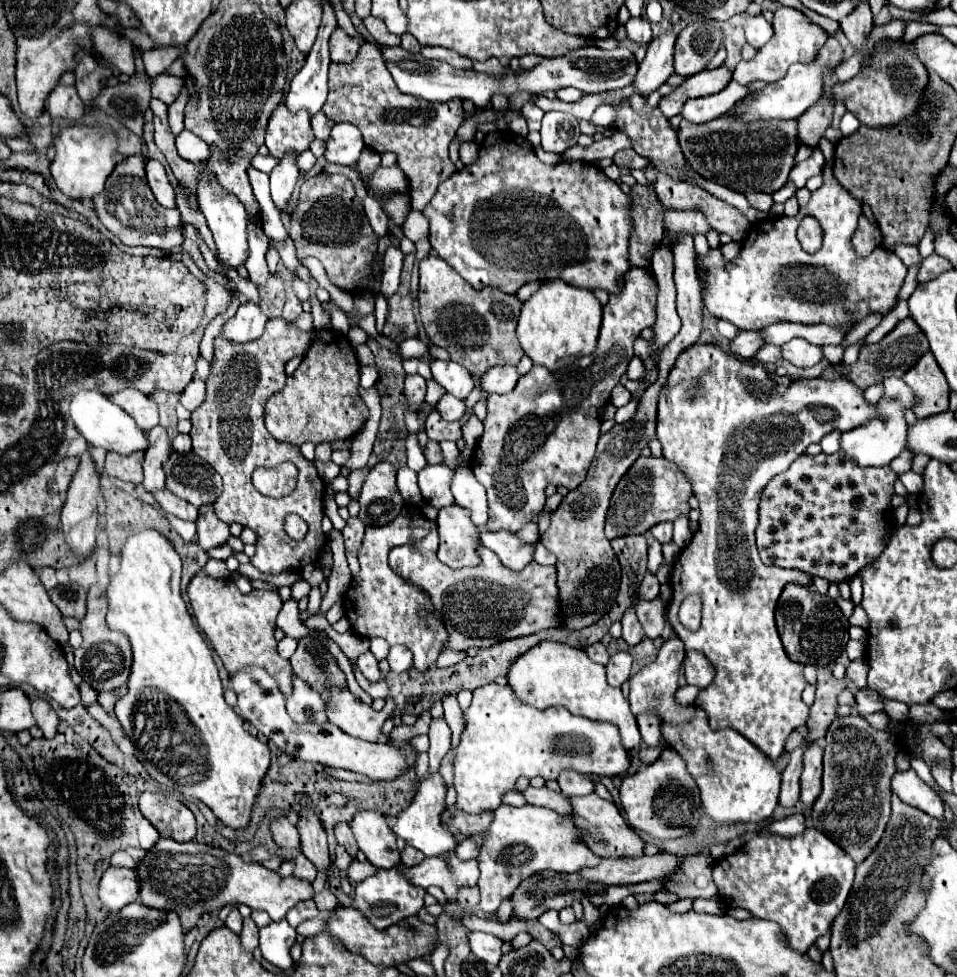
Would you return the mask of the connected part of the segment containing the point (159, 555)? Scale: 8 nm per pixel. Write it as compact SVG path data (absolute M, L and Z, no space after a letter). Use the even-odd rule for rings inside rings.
M142 530L138 534L132 534L122 552L120 552L120 570L116 574L110 576L110 584L106 588L106 600L108 600L108 614L106 614L106 624L108 628L112 630L118 630L122 634L128 636L130 640L130 646L132 646L132 670L130 670L130 678L128 678L128 692L122 700L116 702L116 716L126 732L126 736L130 738L130 742L134 744L134 750L136 750L136 758L144 764L144 768L148 770L148 774L158 780L160 784L166 784L168 788L172 790L178 790L182 792L184 796L196 796L198 800L202 800L214 814L216 818L220 818L226 826L232 826L232 828L244 828L250 820L250 808L254 804L254 798L256 798L256 792L260 788L260 782L268 770L268 764L270 764L270 750L266 744L262 744L260 740L256 740L250 732L244 730L244 720L226 704L224 700L224 690L222 690L222 682L220 682L220 676L218 676L218 668L214 664L214 658L212 658L212 652L208 648L208 644L204 642L202 634L198 632L198 628L194 626L192 622L192 616L188 614L188 608L180 596L180 570L182 570L182 560L176 552L176 548L170 544L170 540L166 540L158 530Z

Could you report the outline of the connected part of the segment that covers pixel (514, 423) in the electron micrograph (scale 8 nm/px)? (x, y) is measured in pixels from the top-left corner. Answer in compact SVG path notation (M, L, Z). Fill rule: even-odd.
M632 268L626 276L624 276L624 290L620 296L610 296L610 302L604 306L604 316L602 316L602 328L600 328L600 338L598 338L598 346L596 350L590 354L590 356L582 356L578 358L578 368L564 368L564 380L560 382L552 372L540 368L538 364L532 366L532 370L528 374L524 374L516 388L510 392L510 394L490 394L488 396L488 416L486 416L486 426L484 426L484 434L480 438L480 444L476 446L474 450L474 458L472 458L472 472L476 476L476 480L486 488L488 492L488 506L490 506L490 518L488 518L488 524L486 528L496 532L496 530L520 530L522 524L526 524L528 520L534 518L534 514L538 514L542 508L544 508L544 490L548 484L556 484L556 486L564 486L564 488L576 488L584 478L586 478L586 472L590 468L590 462L596 454L596 442L598 442L598 436L600 436L600 408L606 406L610 402L610 392L612 388L618 384L620 376L626 372L628 368L628 362L634 358L634 352L632 352L632 344L634 340L640 336L640 332L644 328L648 328L654 320L656 320L656 292L658 292L658 284L656 284L656 278L650 270L644 270L644 268Z

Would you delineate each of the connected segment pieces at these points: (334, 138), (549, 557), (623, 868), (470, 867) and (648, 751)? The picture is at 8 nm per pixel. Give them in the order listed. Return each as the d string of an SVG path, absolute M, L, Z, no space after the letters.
M334 124L326 142L324 157L329 163L351 165L364 150L362 134L354 124Z
M536 542L532 546L534 546L534 560L538 564L554 564L556 562L556 556L552 552L548 552L540 542Z
M672 854L658 856L638 856L638 858L602 858L600 864L592 868L582 868L580 878L588 882L598 882L606 886L624 886L638 884L666 876L676 870L682 858Z
M452 856L448 864L440 858L424 858L424 862L414 868L408 868L402 862L396 868L414 886L420 886L420 888L428 888L432 884L440 886L446 898L450 896L448 898L450 902L456 900L458 886L476 886L480 876L477 860L462 862L456 856Z
M662 738L662 746L660 748L643 747L639 752L639 758L643 764L647 765L657 760L666 748L668 748L668 744Z

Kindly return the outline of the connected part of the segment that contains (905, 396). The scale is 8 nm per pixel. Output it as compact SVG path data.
M888 378L884 380L884 396L878 402L878 412L884 414L878 420L872 420L856 430L844 432L840 438L840 448L854 460L856 466L888 466L904 448L906 448L906 420L904 420L904 408L912 408L914 396L910 388L900 382L900 378Z

